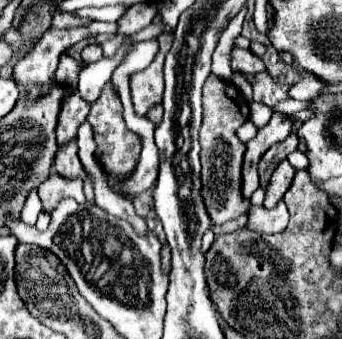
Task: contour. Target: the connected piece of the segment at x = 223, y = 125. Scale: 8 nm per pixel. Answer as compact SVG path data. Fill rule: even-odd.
M212 75L204 85L204 115L202 115L202 127L199 130L199 142L202 145L200 161L202 161L202 197L206 201L206 209L210 209L212 225L224 225L230 219L236 219L238 215L246 213L250 209L250 203L242 199L240 195L240 171L242 171L242 155L246 151L246 145L236 137L236 129L248 121L248 103L246 99L228 85L230 93L226 95L226 83Z

